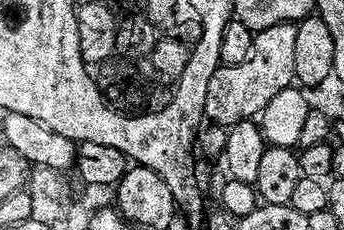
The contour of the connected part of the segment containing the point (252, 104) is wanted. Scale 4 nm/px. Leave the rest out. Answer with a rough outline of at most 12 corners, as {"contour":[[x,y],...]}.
{"contour":[[294,23],[256,32],[245,62],[222,65],[206,119],[258,117],[295,80]]}

